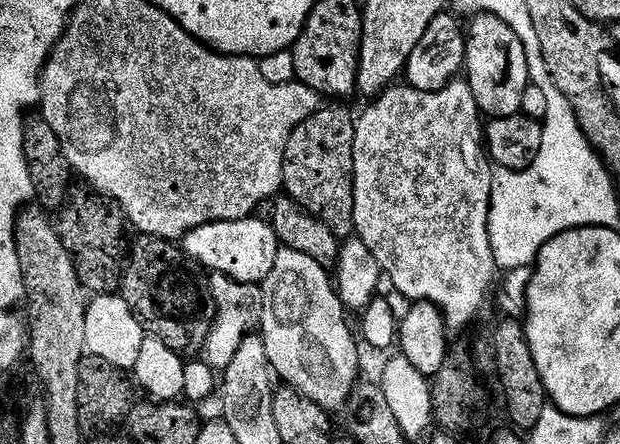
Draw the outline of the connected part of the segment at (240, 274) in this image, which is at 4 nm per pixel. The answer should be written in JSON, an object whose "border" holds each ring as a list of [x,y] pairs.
{"border":[[[258,216],[232,220],[231,222],[213,222],[204,224],[200,228],[190,230],[185,238],[181,239],[180,245],[186,251],[191,260],[197,262],[203,271],[223,274],[237,282],[248,282],[251,284],[260,284],[272,272],[272,264],[276,260],[280,243],[274,235],[274,227],[269,221],[258,219]]]}

